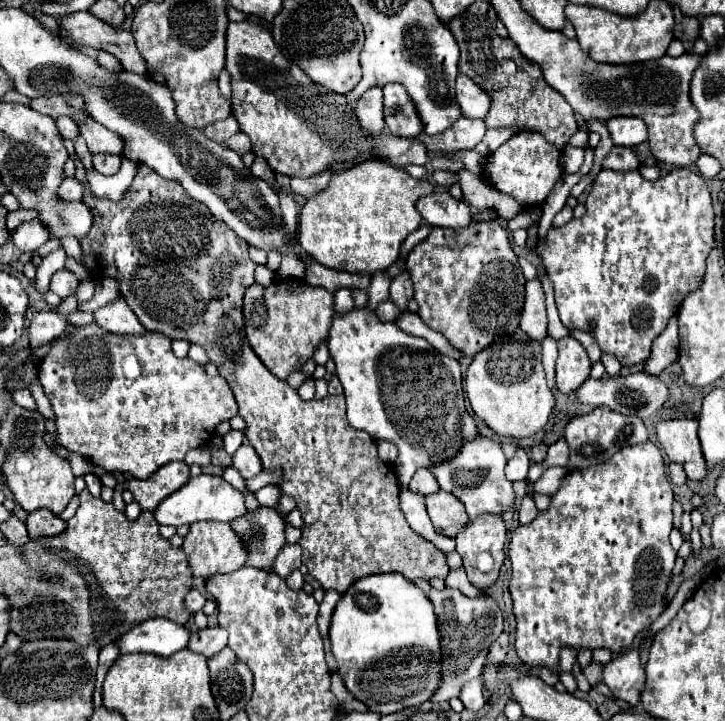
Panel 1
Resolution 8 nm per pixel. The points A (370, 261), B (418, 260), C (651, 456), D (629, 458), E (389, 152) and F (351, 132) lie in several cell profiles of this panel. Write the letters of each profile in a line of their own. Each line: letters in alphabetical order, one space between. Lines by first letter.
A
B
C D
E F

